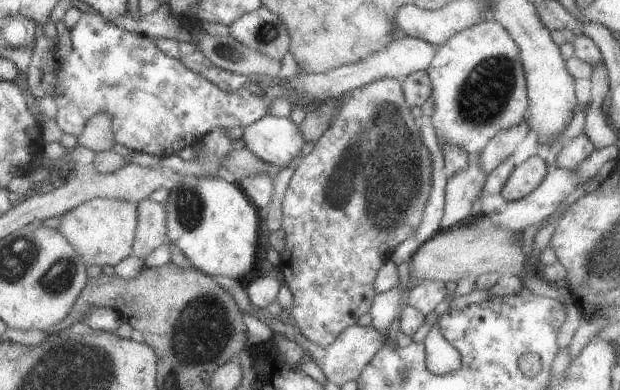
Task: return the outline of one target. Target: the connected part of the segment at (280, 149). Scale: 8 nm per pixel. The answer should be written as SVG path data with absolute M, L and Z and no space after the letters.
M267 113L247 124L240 138L258 160L284 168L299 161L297 154L304 145L297 125L286 117Z

